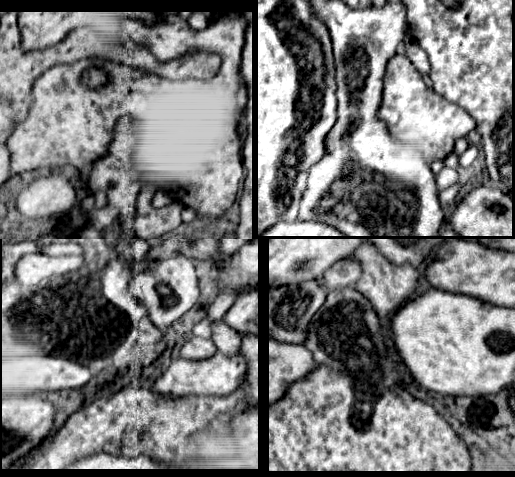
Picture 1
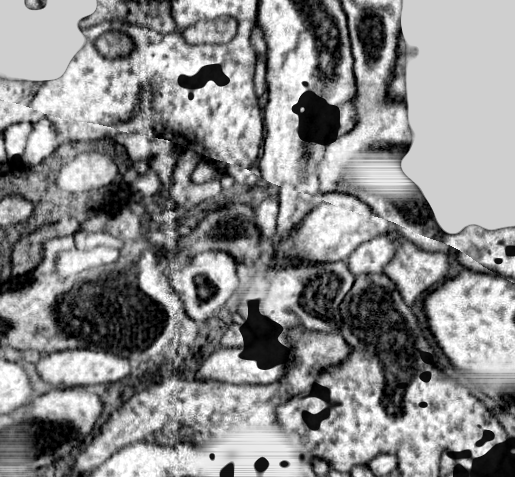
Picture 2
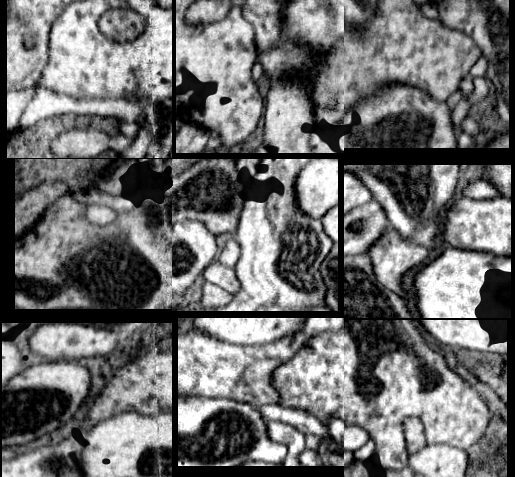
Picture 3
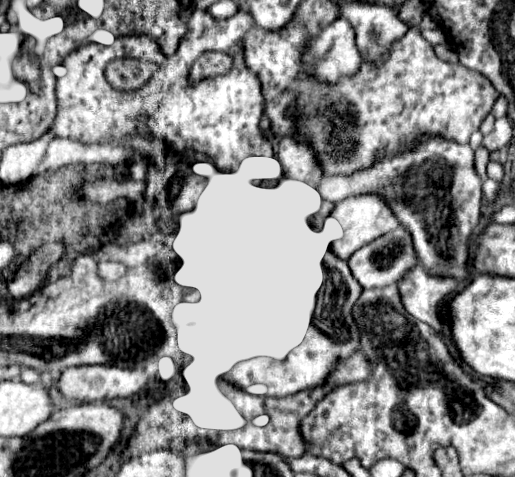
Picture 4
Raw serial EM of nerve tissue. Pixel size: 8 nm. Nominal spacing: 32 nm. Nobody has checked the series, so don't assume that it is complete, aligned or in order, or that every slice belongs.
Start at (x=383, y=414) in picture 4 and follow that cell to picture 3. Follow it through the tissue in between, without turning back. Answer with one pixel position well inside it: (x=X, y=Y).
(x=378, y=369)

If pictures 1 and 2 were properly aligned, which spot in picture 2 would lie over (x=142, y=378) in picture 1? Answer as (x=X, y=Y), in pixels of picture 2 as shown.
(x=180, y=370)

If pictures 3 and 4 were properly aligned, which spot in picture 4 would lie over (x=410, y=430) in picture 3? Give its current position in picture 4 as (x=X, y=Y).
(x=447, y=462)

